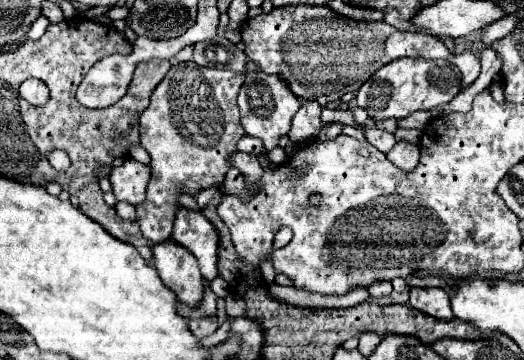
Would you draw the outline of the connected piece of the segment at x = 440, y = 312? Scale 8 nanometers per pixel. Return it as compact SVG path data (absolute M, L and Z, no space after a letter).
M412 288L408 306L416 308L424 314L436 316L440 320L452 320L454 318L448 294L442 288Z

